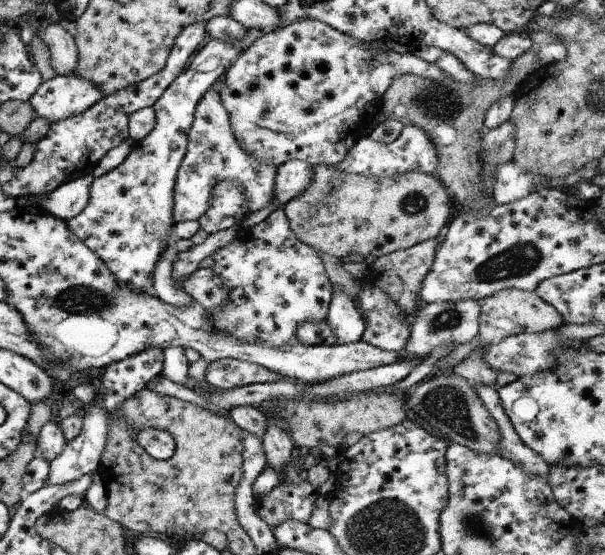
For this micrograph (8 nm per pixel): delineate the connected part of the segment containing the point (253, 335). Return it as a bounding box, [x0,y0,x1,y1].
[204,208,334,347]

